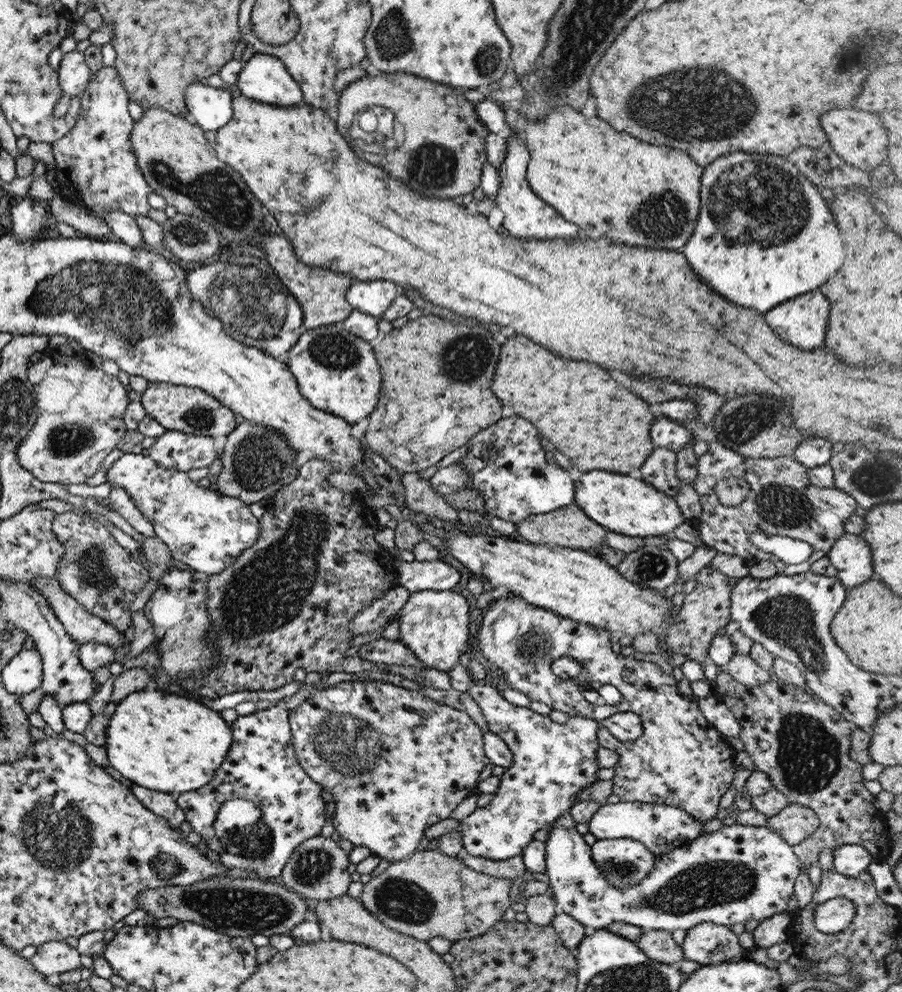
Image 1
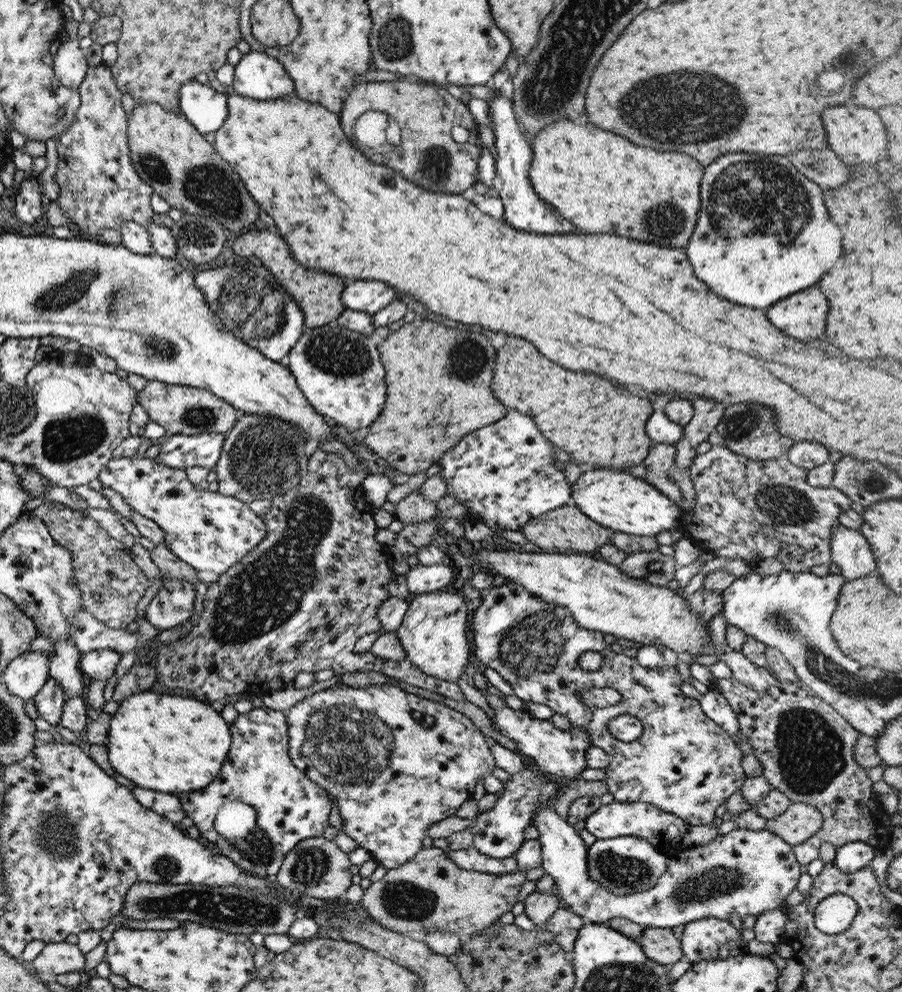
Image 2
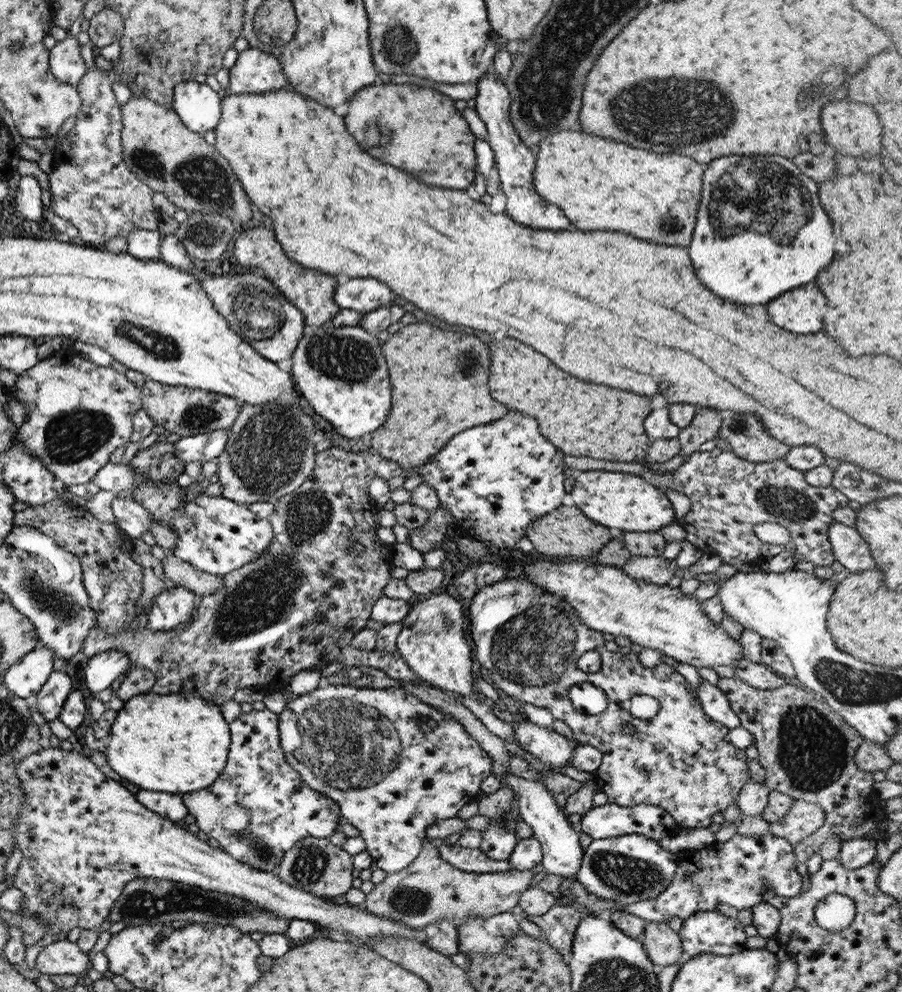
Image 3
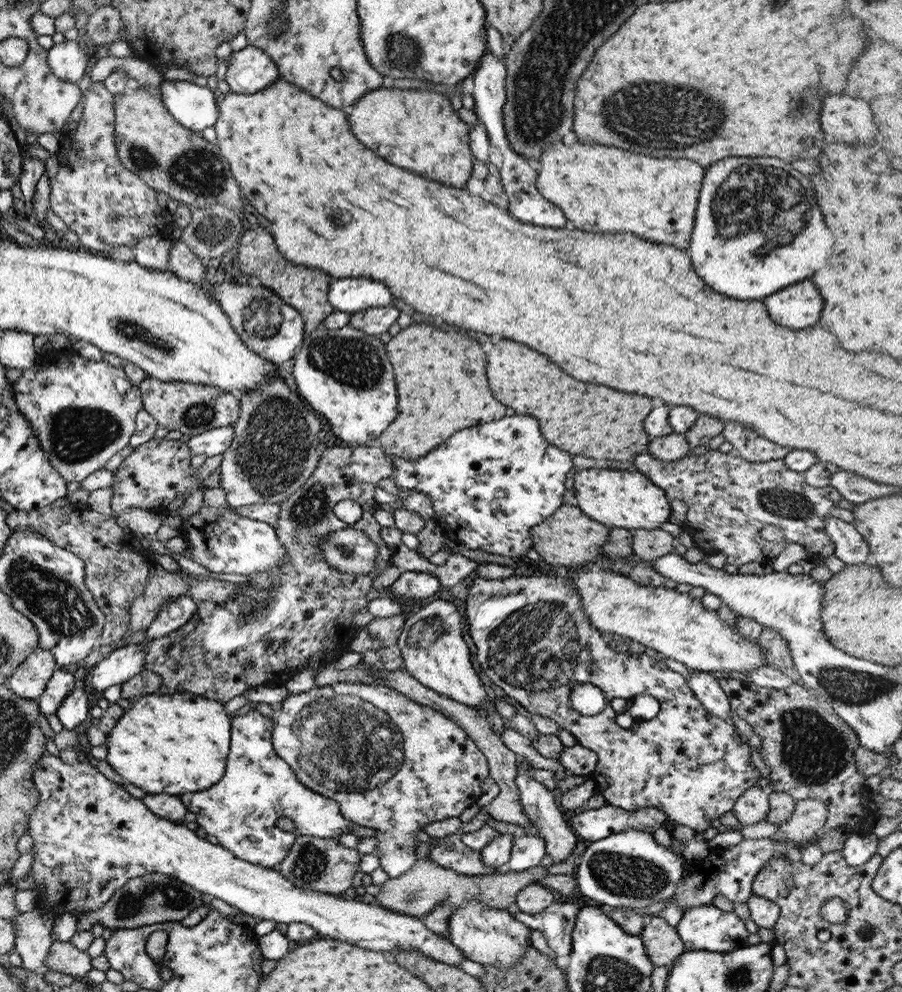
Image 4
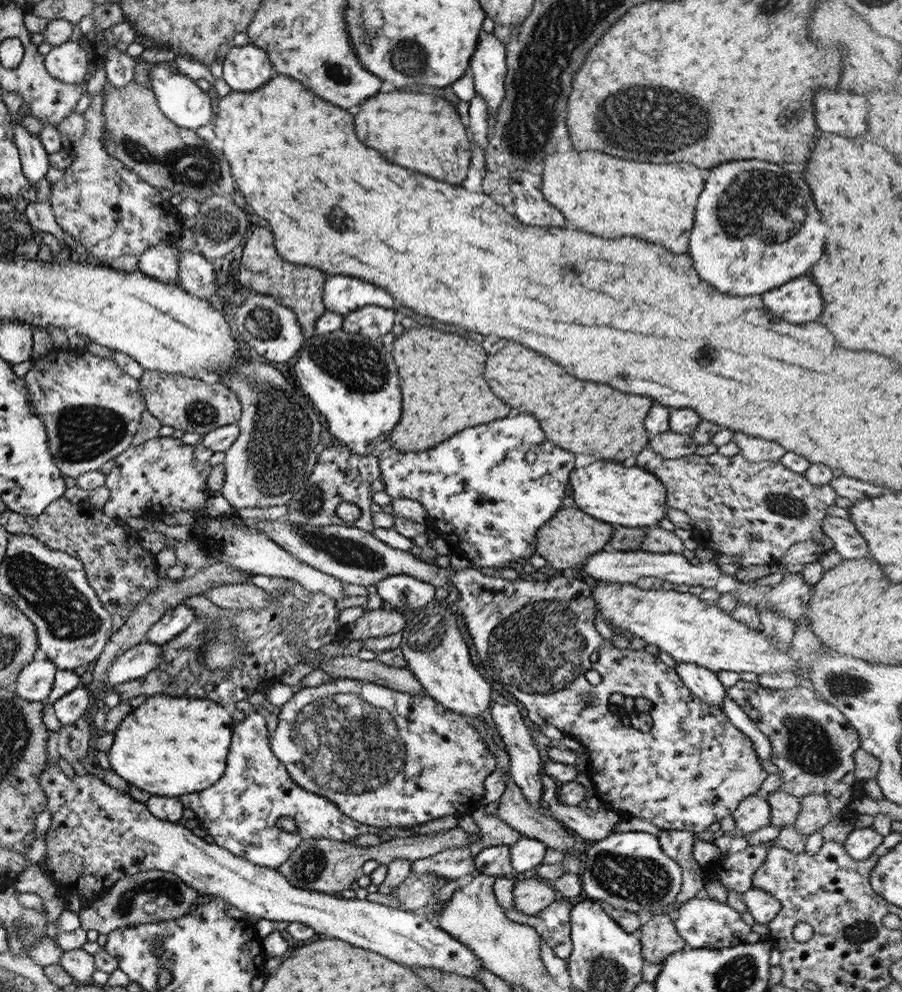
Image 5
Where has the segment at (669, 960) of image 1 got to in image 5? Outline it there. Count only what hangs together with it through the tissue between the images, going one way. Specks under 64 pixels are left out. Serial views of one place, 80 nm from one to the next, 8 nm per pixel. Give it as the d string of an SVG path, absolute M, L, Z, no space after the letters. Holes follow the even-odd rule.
M653 914L651 920L635 931L640 953L646 963L661 964L672 952L687 947L667 914Z

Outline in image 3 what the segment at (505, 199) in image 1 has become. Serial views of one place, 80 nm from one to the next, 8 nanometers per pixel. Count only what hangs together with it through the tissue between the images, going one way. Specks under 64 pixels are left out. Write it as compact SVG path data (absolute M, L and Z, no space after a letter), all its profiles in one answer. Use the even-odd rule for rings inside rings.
M489 65L485 74L477 81L477 93L474 97L474 110L477 113L485 129L487 130L487 144L494 155L495 167L498 172L500 190L507 199L504 213L517 224L548 231L560 231L571 229L570 222L560 210L535 193L532 184L532 172L536 157L533 152L525 148L525 145L513 131L513 125L509 123L508 108L510 103L509 91L504 82L495 75L493 67Z

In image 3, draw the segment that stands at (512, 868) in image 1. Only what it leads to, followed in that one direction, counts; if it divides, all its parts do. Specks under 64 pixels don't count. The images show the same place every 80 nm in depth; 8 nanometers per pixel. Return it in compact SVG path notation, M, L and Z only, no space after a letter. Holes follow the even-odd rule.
M434 839L441 860L465 872L477 874L500 873L511 868L507 860L491 860L479 848L465 848L456 843L447 844L444 839Z

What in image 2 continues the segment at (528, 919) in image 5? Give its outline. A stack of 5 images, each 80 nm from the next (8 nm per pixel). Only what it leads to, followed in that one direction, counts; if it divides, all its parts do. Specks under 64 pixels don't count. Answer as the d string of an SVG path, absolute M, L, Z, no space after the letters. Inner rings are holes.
M559 908L544 922L542 928L554 936L555 944L564 952L573 948L578 930L585 920L569 909Z

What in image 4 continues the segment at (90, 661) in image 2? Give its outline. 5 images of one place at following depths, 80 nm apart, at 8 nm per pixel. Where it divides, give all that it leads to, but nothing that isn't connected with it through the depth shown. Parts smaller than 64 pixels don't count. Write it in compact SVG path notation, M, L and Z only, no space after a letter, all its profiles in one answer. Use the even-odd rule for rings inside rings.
M143 643L128 644L110 652L89 670L89 692L101 694L109 686L123 684L144 670Z

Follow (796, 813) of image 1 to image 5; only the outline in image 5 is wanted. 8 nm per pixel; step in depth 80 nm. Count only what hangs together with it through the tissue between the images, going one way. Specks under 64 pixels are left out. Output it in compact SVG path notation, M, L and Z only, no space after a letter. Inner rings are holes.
M808 794L800 798L800 809L795 822L789 827L801 834L811 834L825 826L832 819L828 800L818 794Z

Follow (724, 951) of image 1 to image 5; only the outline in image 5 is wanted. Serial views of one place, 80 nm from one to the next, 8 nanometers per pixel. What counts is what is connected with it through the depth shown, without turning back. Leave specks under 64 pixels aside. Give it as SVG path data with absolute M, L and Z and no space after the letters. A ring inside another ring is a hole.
M696 895L679 904L676 916L675 930L687 947L691 948L720 949L733 944L743 944L745 935L750 931L750 926L741 921L740 914L727 903L717 902L705 895Z

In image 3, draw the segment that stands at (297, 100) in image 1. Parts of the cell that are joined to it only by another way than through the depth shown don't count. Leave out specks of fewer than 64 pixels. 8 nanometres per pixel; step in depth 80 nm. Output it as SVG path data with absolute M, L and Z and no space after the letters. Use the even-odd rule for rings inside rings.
M253 47L238 52L233 66L228 69L230 94L260 95L285 86L288 82L279 61Z

